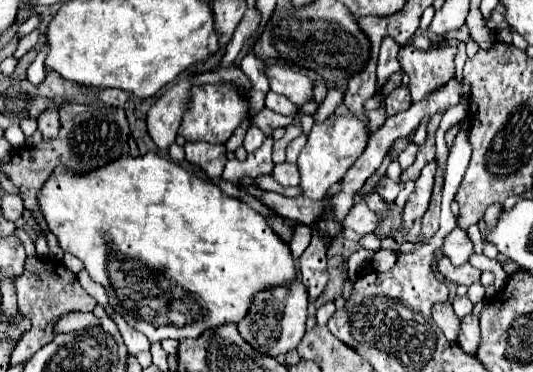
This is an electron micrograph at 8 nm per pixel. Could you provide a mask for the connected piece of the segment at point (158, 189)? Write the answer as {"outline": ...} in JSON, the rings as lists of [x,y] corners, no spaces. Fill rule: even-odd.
{"outline":[[[148,152],[138,158],[122,156],[122,158],[106,164],[98,170],[92,170],[84,176],[68,172],[66,168],[56,168],[56,172],[50,176],[50,180],[40,190],[38,204],[40,204],[40,210],[46,218],[50,232],[56,234],[60,246],[84,262],[84,268],[88,270],[90,278],[94,282],[100,282],[106,288],[108,300],[110,300],[110,306],[114,308],[114,312],[118,312],[134,330],[142,332],[150,342],[160,342],[164,338],[174,338],[174,340],[196,338],[210,328],[218,328],[224,324],[240,324],[240,320],[244,320],[244,316],[248,314],[248,308],[250,308],[256,292],[272,290],[276,286],[288,286],[290,282],[294,282],[298,278],[290,246],[280,236],[276,236],[276,232],[272,230],[272,226],[260,212],[256,212],[254,208],[250,208],[246,202],[242,202],[238,198],[226,196],[214,182],[202,180],[202,178],[194,176],[192,172],[184,170],[182,166],[178,166],[176,162],[172,162],[170,158],[158,156],[154,152]]]}

